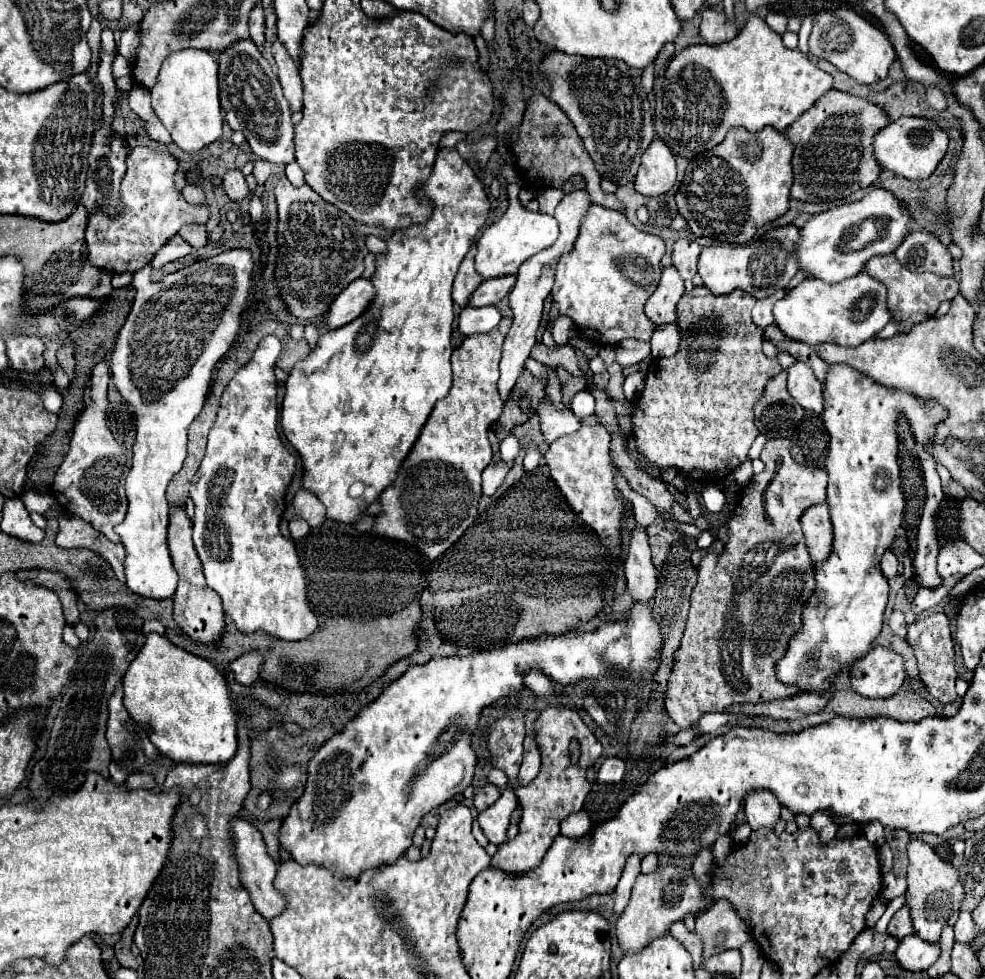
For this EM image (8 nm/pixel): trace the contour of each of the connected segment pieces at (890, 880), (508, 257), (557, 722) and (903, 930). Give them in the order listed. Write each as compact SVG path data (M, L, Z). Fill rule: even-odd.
M888 871L884 877L882 877L882 897L886 901L902 895L906 891L906 879L904 877L898 877L894 871Z
M509 184L507 186L507 194L509 199L509 207L496 221L492 223L478 239L476 243L476 269L478 275L482 279L496 279L496 277L506 277L506 275L516 275L518 267L530 259L532 255L536 255L538 251L550 247L556 239L558 239L558 221L550 215L538 213L538 211L530 211L526 207L520 205L516 193L518 192L518 184Z
M550 705L540 715L540 751L542 751L542 767L534 781L528 785L516 787L518 805L522 809L520 831L514 841L508 841L498 847L492 857L492 865L506 873L524 873L540 865L542 857L550 849L552 841L560 833L560 821L572 813L578 813L584 805L584 799L590 791L590 783L586 779L586 769L600 757L602 749L592 731L588 731L586 723L580 715L568 705ZM576 739L580 743L582 757L572 763L570 759L570 741Z
M904 905L900 907L894 917L890 919L888 923L888 933L894 935L896 939L904 939L906 935L912 935L914 929L912 929L912 921L910 921L910 907Z

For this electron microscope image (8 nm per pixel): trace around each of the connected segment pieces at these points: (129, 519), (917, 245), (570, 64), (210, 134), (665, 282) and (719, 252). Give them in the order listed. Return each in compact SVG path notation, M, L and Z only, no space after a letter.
M246 249L224 251L206 261L192 263L176 273L166 275L162 281L152 283L148 267L134 273L132 285L136 287L136 299L128 313L126 323L120 329L118 345L112 355L112 381L120 395L136 409L136 443L132 467L126 477L128 513L126 519L116 525L116 533L122 537L126 547L126 585L134 593L151 599L171 598L178 587L178 573L172 567L168 553L166 531L168 531L168 501L166 487L170 479L182 469L186 459L186 431L194 417L202 411L210 377L216 363L234 345L240 323L242 307L252 289L252 255Z
M910 233L894 251L896 259L914 273L936 273L940 277L952 275L952 257L948 249L930 233Z
M556 51L554 55L548 55L542 61L540 75L544 75L546 81L550 83L552 101L566 113L566 117L576 127L576 131L578 131L580 139L584 141L584 147L586 147L588 155L592 157L598 173L604 179L616 183L618 187L634 181L636 171L640 167L640 157L654 139L652 107L650 107L648 93L644 91L644 87L640 83L642 71L632 69L618 59L586 59L580 55L566 55L566 53Z
M184 49L168 55L160 67L158 83L150 95L158 119L170 131L172 141L180 149L194 153L220 139L224 119L218 97L218 63L210 53Z
M666 267L662 271L662 279L656 287L656 291L646 301L644 313L650 317L650 321L660 327L666 323L676 323L676 303L684 295L684 281L678 277L678 271L674 267Z
M786 225L768 231L748 245L702 247L698 257L698 273L704 287L708 287L714 295L726 295L734 289L742 289L756 299L764 299L778 289L788 289L790 279L798 273L798 263L794 261L794 241L798 241L798 229Z

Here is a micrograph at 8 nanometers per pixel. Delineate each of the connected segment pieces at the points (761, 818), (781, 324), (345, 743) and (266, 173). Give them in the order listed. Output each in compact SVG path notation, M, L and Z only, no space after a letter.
M768 789L752 791L744 799L744 813L746 821L752 829L762 827L774 827L776 825L776 797Z
M858 273L840 283L804 279L774 305L772 315L774 325L788 339L802 341L814 351L822 343L858 347L890 321L890 313L886 309L886 287L864 273Z
M634 605L630 609L630 613L628 613L628 621L624 621L624 623L612 623L612 625L602 625L594 633L582 633L582 635L564 633L564 635L558 635L558 637L554 637L554 635L542 635L540 639L530 639L530 641L522 641L522 643L510 643L510 645L504 645L504 647L498 647L498 649L490 649L490 651L482 651L482 653L476 653L476 655L470 655L470 657L434 657L434 659L430 659L424 665L412 665L400 679L392 681L370 705L366 705L354 719L350 719L342 727L340 733L336 733L334 737L330 737L316 751L316 755L308 763L306 791L300 797L300 801L290 809L288 817L284 819L284 825L280 829L280 843L292 853L292 857L294 857L296 863L300 863L300 865L316 863L316 865L326 865L328 869L334 867L334 873L338 873L338 875L342 875L342 873L358 875L358 873L362 873L366 869L374 869L378 863L394 863L412 845L412 833L420 825L420 819L428 811L432 811L434 807L440 807L442 803L446 803L454 795L462 793L470 785L470 781L474 777L474 767L476 767L476 757L474 757L474 751L472 751L470 741L472 741L474 725L478 723L478 715L480 715L480 711L486 705L494 703L496 699L506 697L506 695L516 695L524 687L524 669L526 667L536 667L536 669L544 671L548 677L552 677L554 681L558 681L562 685L578 683L584 677L596 679L602 671L606 671L606 667L610 667L614 671L632 673L632 677L636 677L636 679L652 679L654 669L658 667L660 647L662 647L662 643L660 643L660 629L654 625L652 605Z
M262 159L254 161L254 171L252 171L252 175L256 177L258 185L264 185L264 183L268 181L268 177L270 177L270 169L272 169L272 163L262 161Z

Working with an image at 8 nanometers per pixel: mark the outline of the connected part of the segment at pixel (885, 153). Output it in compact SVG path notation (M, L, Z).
M902 117L880 129L874 137L874 153L878 163L904 179L928 179L948 149L948 135L934 123L922 117Z

